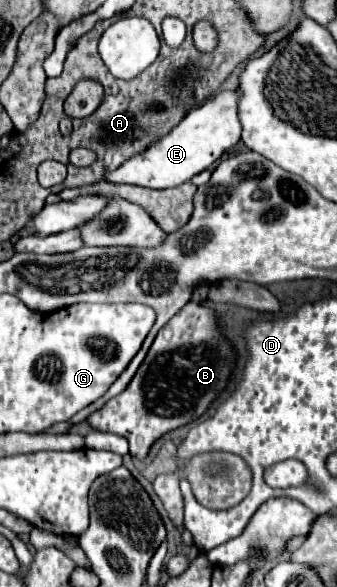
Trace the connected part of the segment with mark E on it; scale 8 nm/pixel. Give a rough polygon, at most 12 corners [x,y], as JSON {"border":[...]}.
{"border":[[237,90],[105,174],[175,188],[241,140]]}

